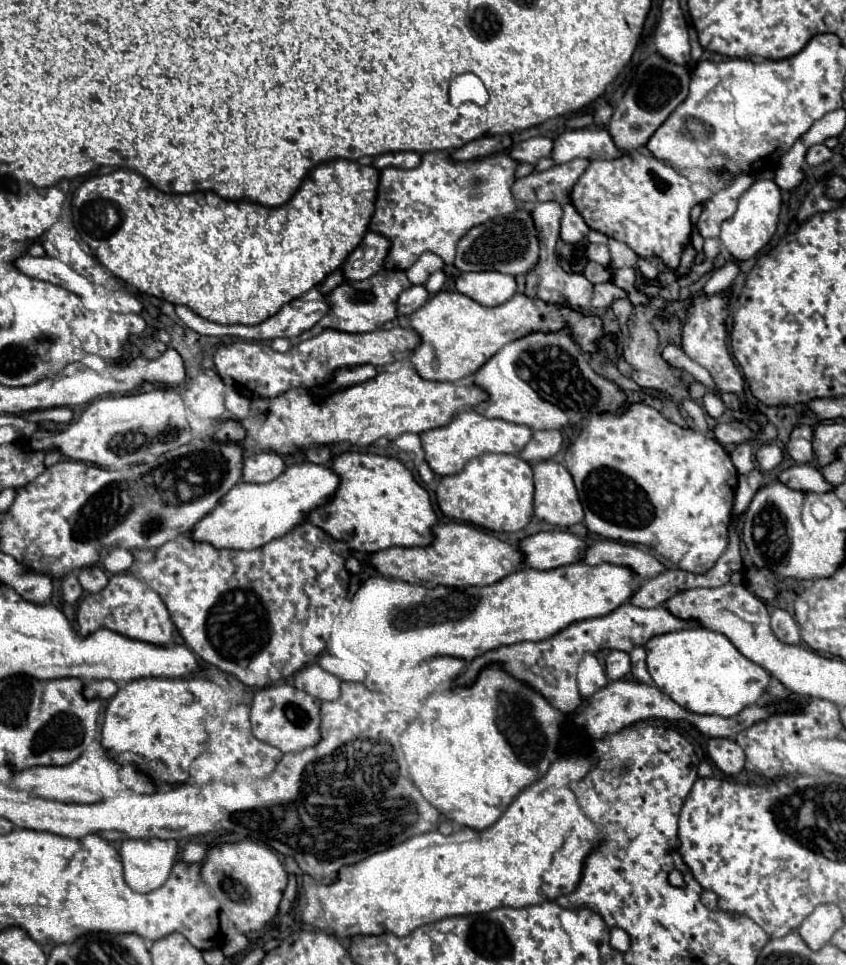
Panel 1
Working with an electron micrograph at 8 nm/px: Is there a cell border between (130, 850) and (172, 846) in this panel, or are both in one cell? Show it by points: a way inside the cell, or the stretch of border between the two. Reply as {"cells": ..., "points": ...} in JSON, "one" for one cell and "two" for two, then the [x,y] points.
{"cells":"one","points":[[171,848]]}

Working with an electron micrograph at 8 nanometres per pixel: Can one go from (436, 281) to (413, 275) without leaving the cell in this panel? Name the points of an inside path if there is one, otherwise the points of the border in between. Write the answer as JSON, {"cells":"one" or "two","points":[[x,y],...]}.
{"cells":"two","points":[[425,285],[428,282],[428,279],[430,278],[430,275],[432,275],[432,273],[438,272],[440,269],[446,268]]}

